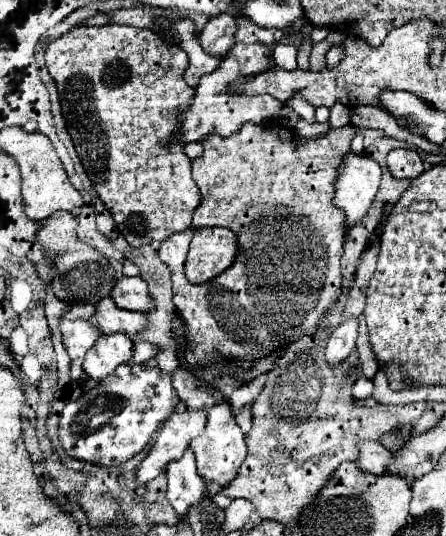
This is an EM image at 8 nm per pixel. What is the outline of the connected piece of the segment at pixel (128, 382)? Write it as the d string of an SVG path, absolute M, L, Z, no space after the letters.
M120 365L112 379L96 381L78 401L68 403L60 413L60 441L70 457L118 467L142 451L158 427L176 411L180 397L172 387L170 375L156 365Z

